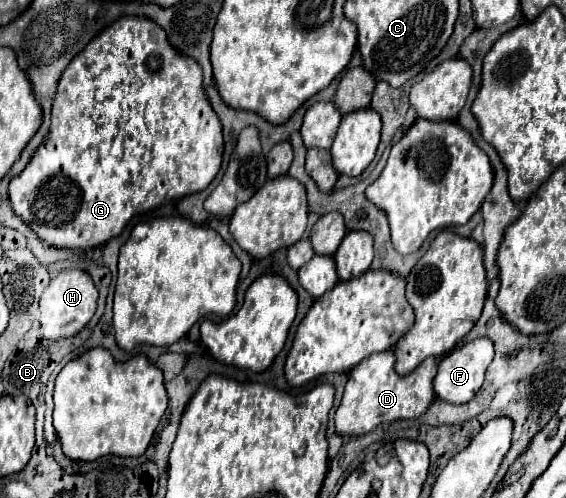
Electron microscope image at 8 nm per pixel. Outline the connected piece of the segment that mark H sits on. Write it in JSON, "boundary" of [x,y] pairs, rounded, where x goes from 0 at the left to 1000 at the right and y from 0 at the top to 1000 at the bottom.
{"boundary":[[[140,540],[108,544],[97,560],[90,560],[87,576],[72,592],[72,616],[69,616],[72,665],[83,681],[129,677],[161,645],[168,620],[171,620],[171,576],[157,556],[157,548]]]}

